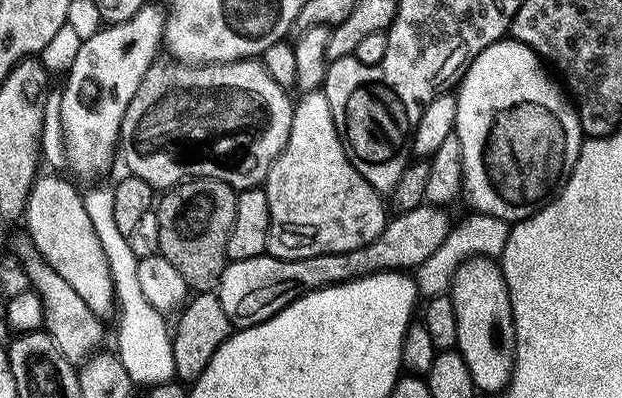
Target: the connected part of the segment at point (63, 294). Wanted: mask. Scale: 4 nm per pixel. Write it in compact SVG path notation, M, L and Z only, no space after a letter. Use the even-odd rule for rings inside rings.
M23 241L16 247L18 262L28 272L28 286L35 291L42 306L42 327L51 335L58 349L66 358L73 361L83 361L101 350L104 339L105 320L96 315L58 273L36 251L36 247L30 241Z

